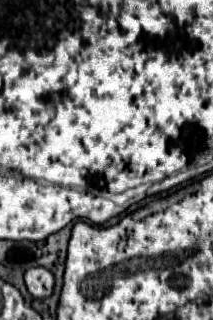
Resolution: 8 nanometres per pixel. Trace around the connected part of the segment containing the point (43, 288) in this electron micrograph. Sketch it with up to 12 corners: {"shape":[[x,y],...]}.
{"shape":[[47,268],[25,272],[33,298],[49,298],[55,280]]}

